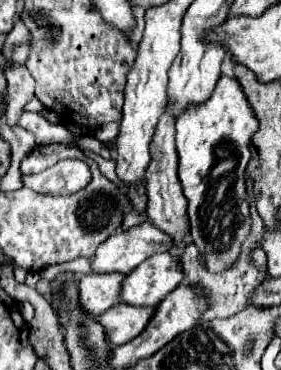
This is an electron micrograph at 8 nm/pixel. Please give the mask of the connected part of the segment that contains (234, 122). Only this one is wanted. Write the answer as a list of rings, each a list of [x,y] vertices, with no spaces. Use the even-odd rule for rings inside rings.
[[[221,76],[213,96],[201,104],[201,108],[193,108],[193,112],[185,112],[185,116],[177,118],[177,154],[179,154],[179,180],[183,186],[183,194],[189,202],[189,228],[193,242],[197,244],[203,262],[211,272],[219,272],[229,268],[241,250],[251,226],[249,204],[245,192],[245,166],[251,158],[249,140],[257,132],[257,118],[253,114],[251,104],[235,78]]]

